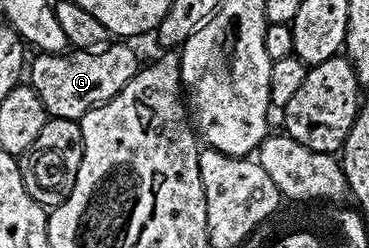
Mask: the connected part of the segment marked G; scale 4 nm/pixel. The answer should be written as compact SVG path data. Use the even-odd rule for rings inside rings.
M111 41L106 44L102 49L96 49L94 51L80 51L78 49L68 49L62 53L39 53L34 57L35 60L30 60L29 63L29 85L34 91L37 93L39 97L41 97L41 105L46 109L48 116L52 119L77 119L80 120L83 118L85 113L89 113L89 109L93 109L94 107L98 107L100 103L107 103L111 98L114 97L117 93L121 93L121 89L125 89L125 85L135 74L138 73L141 60L135 56L135 51L130 47L130 42L127 41Z

